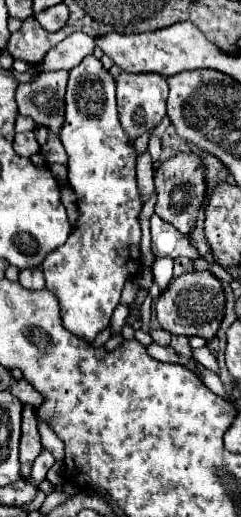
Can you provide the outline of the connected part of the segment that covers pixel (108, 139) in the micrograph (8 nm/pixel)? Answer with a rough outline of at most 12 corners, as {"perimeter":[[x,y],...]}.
{"perimeter":[[70,70],[60,142],[78,224],[44,258],[92,342],[140,272],[136,150],[116,84]]}

